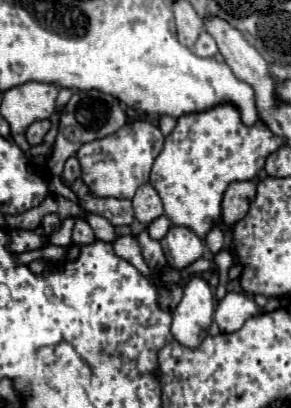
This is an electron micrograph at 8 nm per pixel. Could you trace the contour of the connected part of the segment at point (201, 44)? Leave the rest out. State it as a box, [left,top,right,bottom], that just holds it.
[194,31,218,57]

